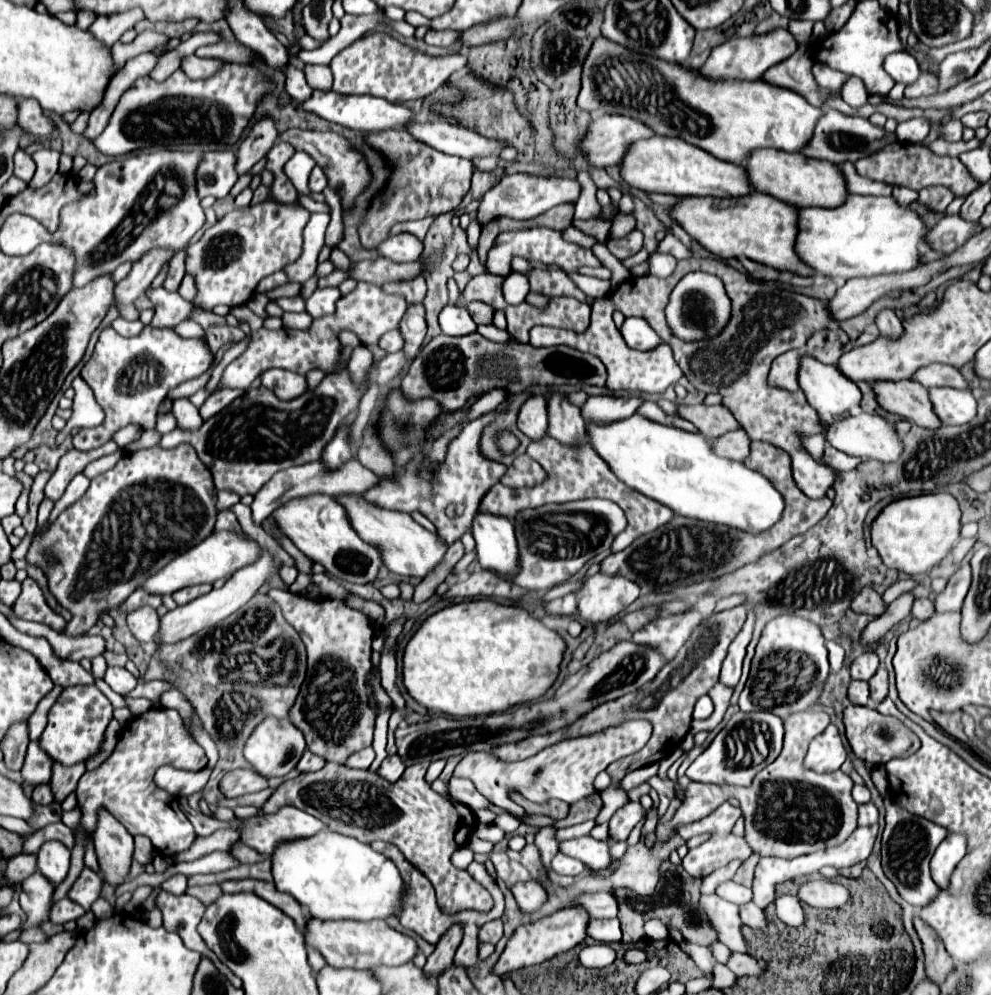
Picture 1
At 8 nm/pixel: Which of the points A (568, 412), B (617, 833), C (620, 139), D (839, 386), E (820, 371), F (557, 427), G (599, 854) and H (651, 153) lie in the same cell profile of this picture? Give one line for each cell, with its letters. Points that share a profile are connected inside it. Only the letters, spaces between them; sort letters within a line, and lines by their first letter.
A F
B
C
D E
G
H

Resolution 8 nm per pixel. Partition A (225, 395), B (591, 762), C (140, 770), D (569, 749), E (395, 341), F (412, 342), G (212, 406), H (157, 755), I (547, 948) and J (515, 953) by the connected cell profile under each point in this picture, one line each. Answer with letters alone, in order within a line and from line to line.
A G
B D
C H
E
F
I J

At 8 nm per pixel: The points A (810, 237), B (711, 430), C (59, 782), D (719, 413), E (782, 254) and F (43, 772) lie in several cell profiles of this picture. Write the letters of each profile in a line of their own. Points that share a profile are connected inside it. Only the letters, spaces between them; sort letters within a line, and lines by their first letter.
A
B D
C
E
F

